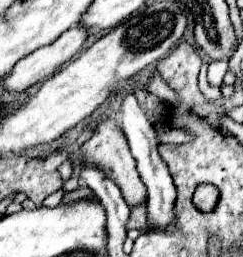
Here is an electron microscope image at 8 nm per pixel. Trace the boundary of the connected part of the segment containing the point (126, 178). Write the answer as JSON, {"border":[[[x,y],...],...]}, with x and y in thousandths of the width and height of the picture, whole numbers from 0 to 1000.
{"border":[[[457,455],[432,463],[432,471],[416,471],[416,479],[391,494],[374,541],[333,572],[325,619],[333,619],[333,634],[374,634],[374,642],[416,650],[416,658],[440,673],[440,689],[465,696],[465,704],[490,720],[514,782],[523,782],[539,805],[547,805],[547,798],[572,798],[572,790],[605,767],[597,720],[580,712],[580,689],[564,681],[556,619],[547,619],[547,603],[539,603],[531,556],[523,556],[506,510],[473,486],[473,471],[465,471]]]}

